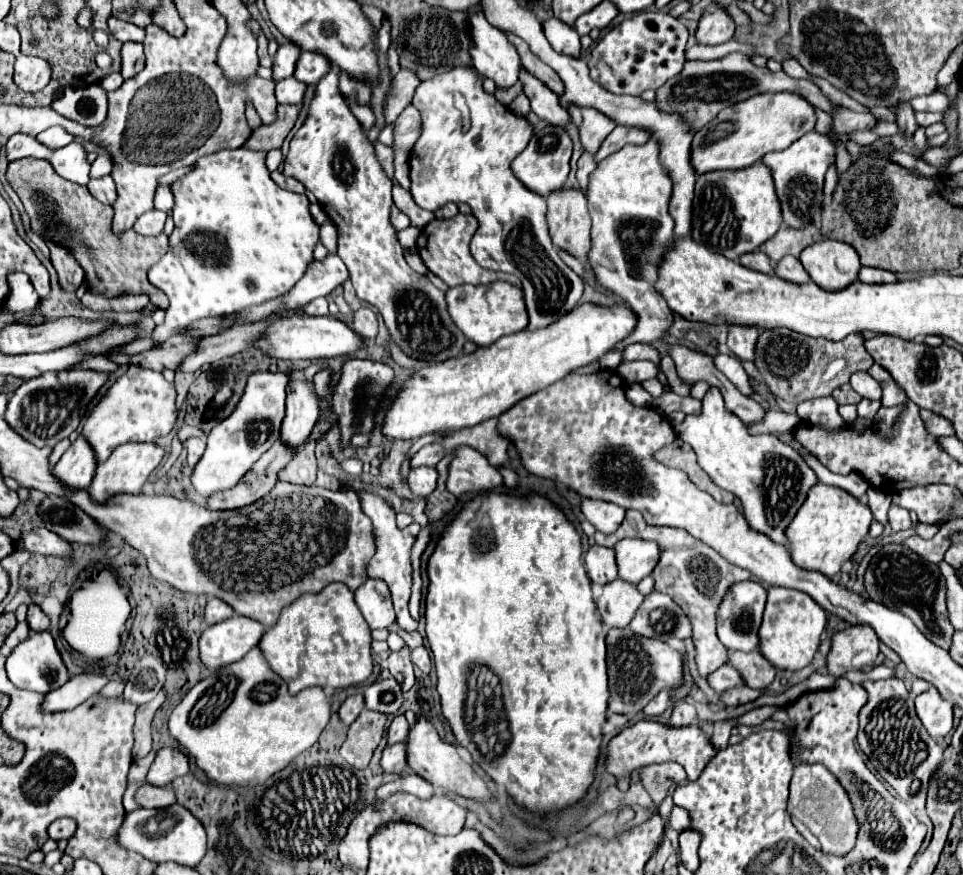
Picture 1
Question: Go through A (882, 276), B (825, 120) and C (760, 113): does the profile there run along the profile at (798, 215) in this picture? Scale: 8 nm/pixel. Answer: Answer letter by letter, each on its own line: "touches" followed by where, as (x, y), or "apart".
A: apart
B: touches (821, 134)
C: touches (787, 147)

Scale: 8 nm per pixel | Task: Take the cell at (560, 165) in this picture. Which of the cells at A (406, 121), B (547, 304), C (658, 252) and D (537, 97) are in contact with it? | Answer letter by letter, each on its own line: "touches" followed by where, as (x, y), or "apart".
A: apart
B: touches (517, 177)
C: apart
D: touches (556, 125)

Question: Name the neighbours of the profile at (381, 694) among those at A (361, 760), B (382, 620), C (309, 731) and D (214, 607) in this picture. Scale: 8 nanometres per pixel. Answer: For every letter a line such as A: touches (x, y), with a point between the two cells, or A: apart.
A: touches (376, 711)
B: apart
C: apart
D: apart

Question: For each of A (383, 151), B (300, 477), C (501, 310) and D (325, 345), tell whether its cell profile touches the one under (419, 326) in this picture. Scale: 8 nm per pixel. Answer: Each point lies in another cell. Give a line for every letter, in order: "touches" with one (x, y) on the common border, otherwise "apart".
A: touches (379, 161)
B: apart
C: touches (451, 318)
D: apart

